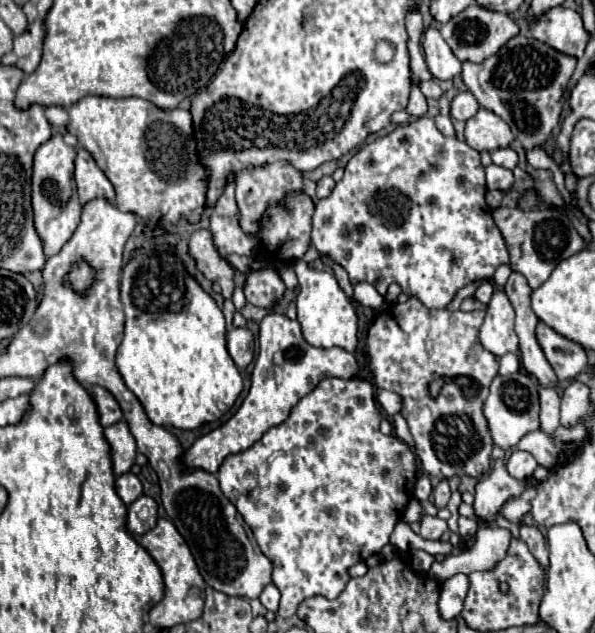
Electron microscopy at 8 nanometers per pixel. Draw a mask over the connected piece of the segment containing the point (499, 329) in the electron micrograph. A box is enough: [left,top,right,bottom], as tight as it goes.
[479,289,519,357]

